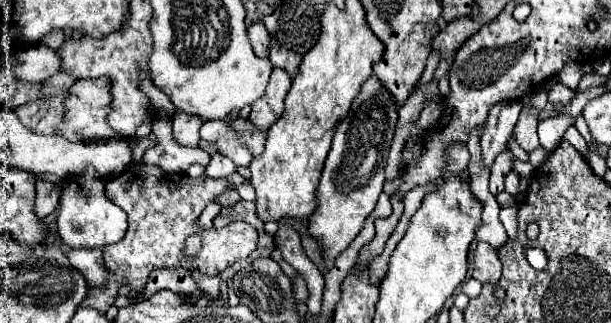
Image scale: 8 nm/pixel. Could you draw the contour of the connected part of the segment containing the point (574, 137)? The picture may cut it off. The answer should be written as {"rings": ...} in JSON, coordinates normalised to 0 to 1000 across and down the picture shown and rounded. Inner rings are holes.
{"rings":[[[933,393],[930,406],[926,406],[926,437],[933,443],[933,449],[939,449],[953,480],[956,480],[956,492],[962,498],[962,449],[959,449],[959,437],[953,430],[953,418],[946,412],[946,399],[943,393]]]}

